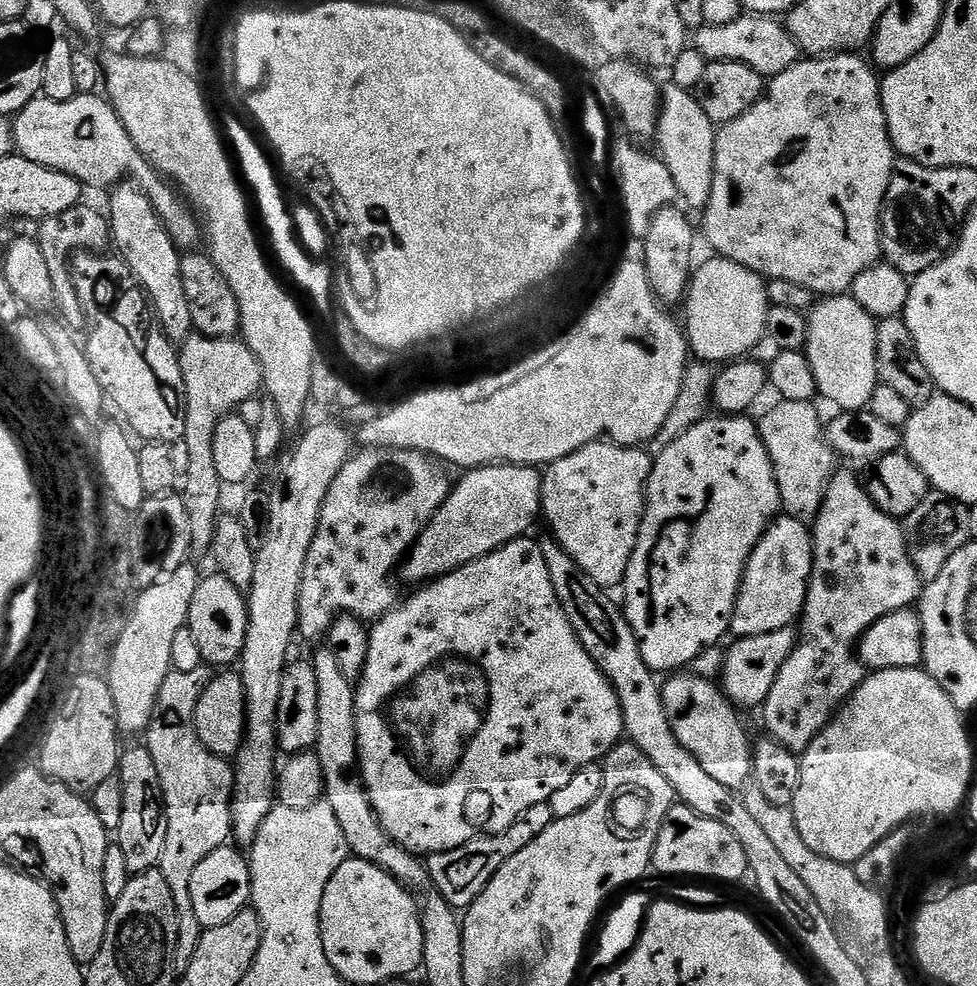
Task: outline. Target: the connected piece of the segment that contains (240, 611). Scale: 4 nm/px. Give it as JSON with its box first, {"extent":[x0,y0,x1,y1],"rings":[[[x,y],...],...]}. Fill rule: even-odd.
{"extent":[187,574,248,666],"rings":[[[219,574],[205,575],[190,602],[187,627],[198,642],[204,664],[208,666],[232,666],[244,653],[246,626],[248,625],[248,601],[245,593]]]}

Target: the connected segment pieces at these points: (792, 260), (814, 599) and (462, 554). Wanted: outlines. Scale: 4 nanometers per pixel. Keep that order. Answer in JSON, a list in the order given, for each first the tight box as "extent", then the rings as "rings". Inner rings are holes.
[{"extent":[702,54,898,298],"rings":[[[833,54],[830,56],[818,56],[815,58],[801,58],[797,60],[794,66],[790,66],[790,70],[786,70],[782,74],[773,76],[767,81],[764,95],[761,96],[759,102],[757,102],[753,108],[746,110],[746,114],[734,118],[734,122],[723,125],[723,127],[717,131],[716,145],[714,146],[714,186],[710,190],[710,202],[704,207],[704,209],[702,209],[702,216],[704,216],[704,232],[702,228],[702,236],[703,239],[704,236],[708,239],[708,244],[714,251],[716,251],[713,253],[715,253],[717,257],[738,262],[742,266],[754,270],[758,275],[763,276],[768,280],[783,278],[785,282],[798,282],[798,286],[806,286],[806,290],[810,290],[820,298],[842,296],[851,293],[854,278],[858,278],[858,274],[862,274],[862,270],[866,270],[871,264],[877,263],[877,261],[881,259],[880,213],[884,211],[884,199],[888,193],[890,178],[892,177],[892,170],[896,166],[898,153],[896,149],[892,147],[892,139],[888,133],[888,127],[886,126],[886,114],[882,110],[882,98],[880,97],[881,77],[878,75],[877,69],[873,67],[865,57],[864,60],[860,57],[860,54]]]},{"extent":[762,470,922,754],"rings":[[[840,470],[832,477],[820,512],[810,528],[812,577],[808,580],[796,649],[786,662],[782,662],[782,670],[778,670],[778,678],[774,678],[774,686],[770,686],[770,694],[762,705],[767,735],[783,748],[803,754],[812,745],[814,738],[818,738],[818,734],[824,731],[824,727],[864,681],[866,669],[860,661],[858,645],[866,630],[870,630],[878,618],[886,618],[886,614],[894,614],[903,608],[912,608],[919,601],[922,579],[900,524],[897,517],[887,516],[878,508],[869,498],[867,487],[854,473]]]},{"extent":[398,464,542,586],"rings":[[[489,464],[465,471],[461,476],[464,477],[455,481],[451,495],[404,557],[398,569],[401,581],[404,579],[408,584],[420,586],[438,580],[498,550],[503,544],[509,544],[511,540],[527,537],[532,523],[541,519],[542,476],[535,467],[527,464]]]}]

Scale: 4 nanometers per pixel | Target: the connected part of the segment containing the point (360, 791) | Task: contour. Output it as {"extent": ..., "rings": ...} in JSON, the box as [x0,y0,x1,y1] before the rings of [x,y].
{"extent":[310,646,429,890],"rings":[[[321,646],[310,662],[314,666],[314,678],[318,678],[318,738],[314,751],[318,762],[322,762],[323,799],[330,810],[334,810],[334,818],[338,818],[338,826],[342,826],[342,834],[346,834],[349,853],[355,859],[370,862],[390,874],[405,888],[417,890],[416,888],[429,883],[425,861],[394,842],[394,838],[390,838],[390,834],[380,825],[370,794],[360,776],[356,689],[353,681],[342,674],[338,658],[334,658],[332,649],[327,646]]]}

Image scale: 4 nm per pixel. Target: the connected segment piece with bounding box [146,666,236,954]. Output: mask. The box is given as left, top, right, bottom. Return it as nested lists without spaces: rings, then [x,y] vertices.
[[[208,666],[190,670],[187,674],[169,672],[158,690],[154,714],[146,733],[146,747],[158,770],[158,782],[164,795],[164,817],[168,823],[168,844],[162,846],[158,867],[166,882],[170,882],[170,894],[174,894],[180,915],[179,947],[183,951],[185,948],[188,954],[196,949],[202,931],[190,902],[190,878],[206,854],[214,854],[214,850],[225,847],[234,836],[232,791],[236,774],[233,765],[225,757],[208,752],[196,733],[196,703],[198,698],[202,698],[202,690],[206,690],[213,675],[213,669]]]

